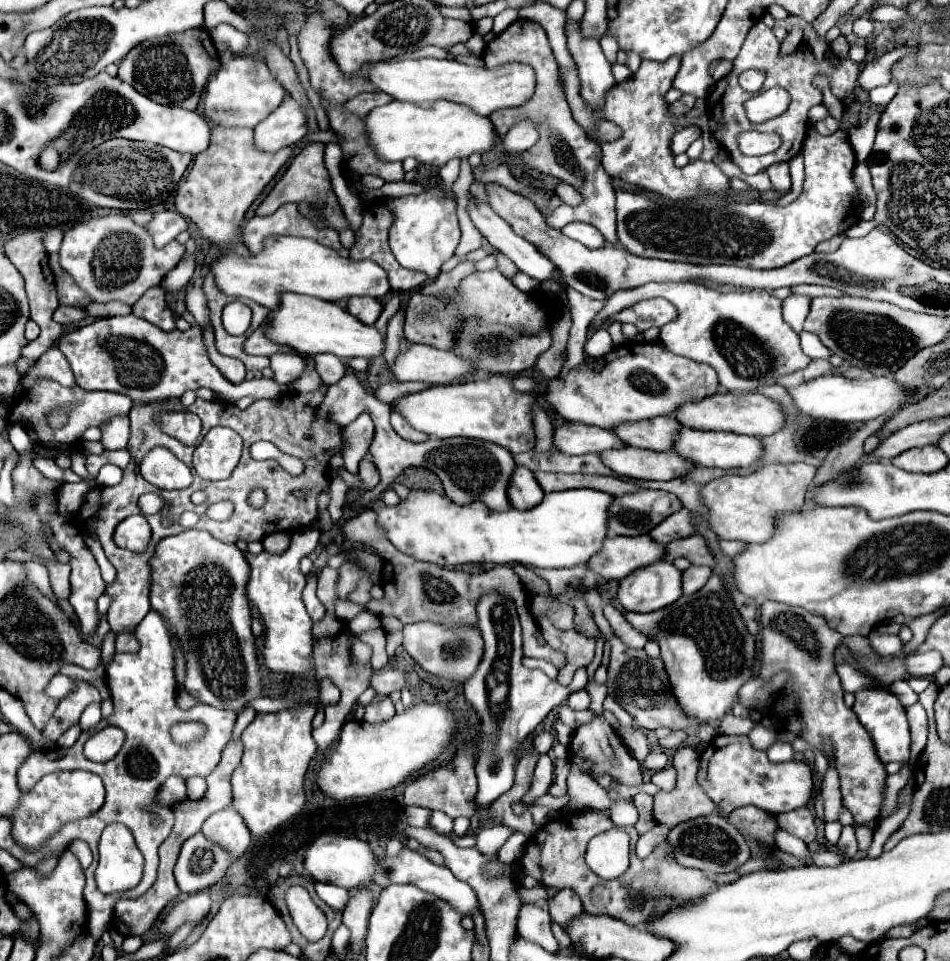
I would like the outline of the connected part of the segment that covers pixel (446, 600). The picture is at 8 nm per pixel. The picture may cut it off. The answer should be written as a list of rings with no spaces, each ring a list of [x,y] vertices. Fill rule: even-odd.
[[[365,509],[355,519],[347,521],[341,527],[341,533],[345,535],[345,539],[349,539],[353,543],[359,543],[367,549],[373,547],[375,553],[385,561],[383,579],[381,579],[381,587],[383,587],[385,595],[381,601],[369,601],[369,605],[367,605],[369,613],[375,613],[377,617],[379,617],[379,613],[387,613],[387,615],[397,617],[403,623],[433,621],[433,623],[449,623],[449,625],[457,625],[457,623],[477,625],[475,603],[489,589],[491,591],[501,589],[503,593],[509,593],[517,603],[517,611],[519,611],[521,627],[523,627],[525,657],[549,659],[549,661],[553,661],[555,667],[561,667],[565,663],[565,657],[561,653],[553,651],[547,645],[547,641],[541,637],[541,631],[537,629],[537,623],[529,611],[529,595],[527,595],[521,579],[515,575],[515,571],[511,567],[497,565],[489,571],[465,573],[465,571],[457,571],[457,569],[445,569],[445,567],[439,567],[433,563],[417,561],[415,557],[409,557],[391,545],[391,541],[385,537],[385,533],[381,533],[379,523],[377,523],[377,513],[373,509]]]

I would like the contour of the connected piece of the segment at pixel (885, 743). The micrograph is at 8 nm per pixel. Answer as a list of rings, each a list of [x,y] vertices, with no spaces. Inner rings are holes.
[[[875,687],[867,691],[857,691],[855,693],[855,705],[853,705],[855,715],[863,723],[863,727],[869,731],[871,741],[875,745],[877,757],[883,763],[889,761],[909,761],[909,725],[905,717],[905,707],[899,703],[899,699],[891,693],[889,687]]]

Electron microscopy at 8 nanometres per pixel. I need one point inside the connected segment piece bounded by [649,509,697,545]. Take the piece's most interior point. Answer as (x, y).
(680, 524)

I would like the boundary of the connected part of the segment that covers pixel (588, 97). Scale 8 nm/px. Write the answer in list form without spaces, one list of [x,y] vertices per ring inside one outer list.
[[[567,21],[565,33],[567,33],[569,51],[579,71],[581,97],[591,109],[601,111],[607,91],[615,85],[611,63],[605,59],[597,39],[585,39],[581,35],[579,23]]]

